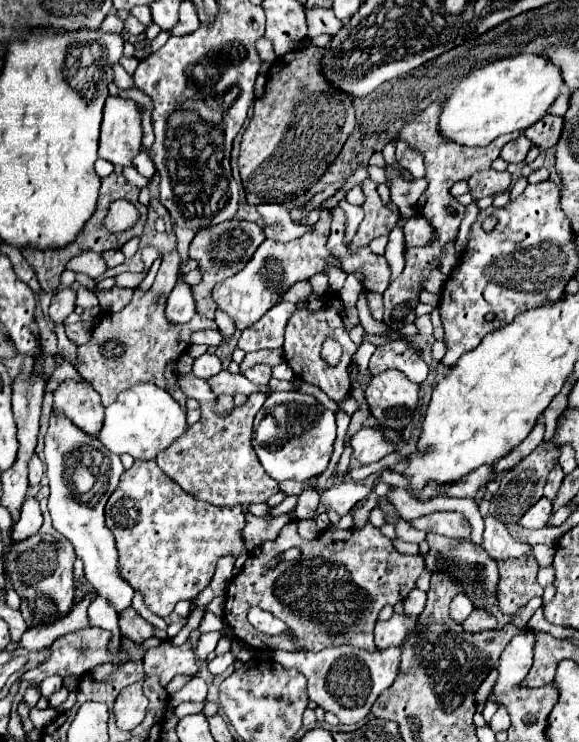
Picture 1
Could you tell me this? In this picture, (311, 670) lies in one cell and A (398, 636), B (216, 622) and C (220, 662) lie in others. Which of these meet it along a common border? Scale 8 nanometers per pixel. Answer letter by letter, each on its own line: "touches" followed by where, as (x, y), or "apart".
A: touches (389, 646)
B: apart
C: apart

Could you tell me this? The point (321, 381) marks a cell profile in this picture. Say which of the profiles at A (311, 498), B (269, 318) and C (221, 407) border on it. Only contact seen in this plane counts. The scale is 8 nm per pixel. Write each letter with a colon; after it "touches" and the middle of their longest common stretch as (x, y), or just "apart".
A: apart
B: touches (285, 326)
C: apart

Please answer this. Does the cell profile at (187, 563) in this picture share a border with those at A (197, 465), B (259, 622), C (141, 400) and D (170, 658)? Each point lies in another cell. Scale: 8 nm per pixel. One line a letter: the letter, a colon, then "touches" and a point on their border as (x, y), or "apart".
A: touches (191, 494)
B: apart
C: touches (144, 460)
D: apart

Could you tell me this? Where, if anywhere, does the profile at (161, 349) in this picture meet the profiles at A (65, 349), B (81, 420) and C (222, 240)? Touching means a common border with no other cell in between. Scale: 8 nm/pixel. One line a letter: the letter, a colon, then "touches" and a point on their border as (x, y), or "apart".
A: touches (76, 355)
B: touches (97, 393)
C: touches (203, 313)

